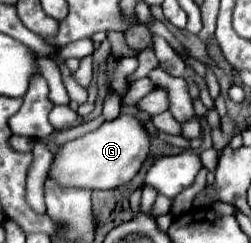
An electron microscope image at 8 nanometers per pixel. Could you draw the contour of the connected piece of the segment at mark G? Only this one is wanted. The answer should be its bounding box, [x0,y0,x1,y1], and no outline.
[47,114,149,190]

